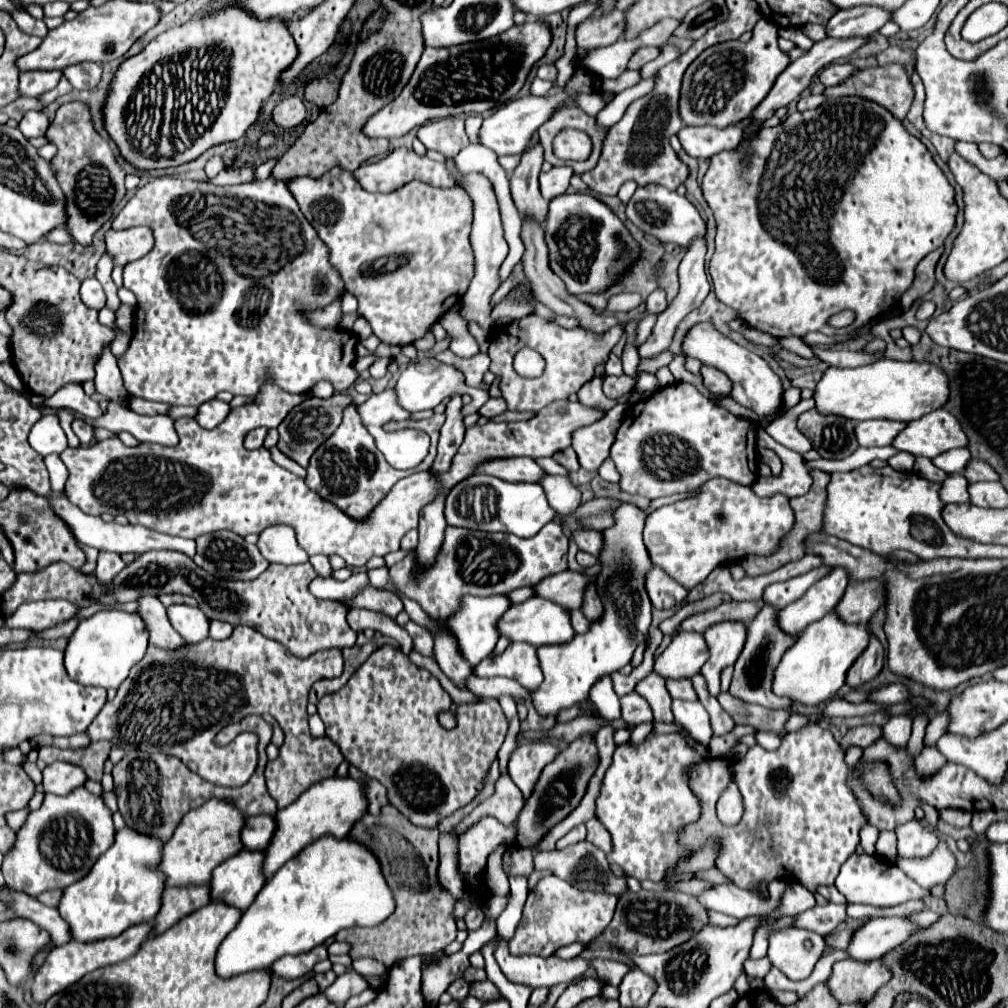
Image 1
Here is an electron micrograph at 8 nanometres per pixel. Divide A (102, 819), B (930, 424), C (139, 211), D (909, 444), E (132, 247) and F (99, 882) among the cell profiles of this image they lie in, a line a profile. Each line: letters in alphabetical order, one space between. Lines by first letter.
A
B D
C
E
F

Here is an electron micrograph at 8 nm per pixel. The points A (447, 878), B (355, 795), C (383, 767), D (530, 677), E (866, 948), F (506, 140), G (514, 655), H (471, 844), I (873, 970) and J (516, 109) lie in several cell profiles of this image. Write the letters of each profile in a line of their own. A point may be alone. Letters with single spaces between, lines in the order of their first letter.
A
B
C
D G
E
F J
H
I

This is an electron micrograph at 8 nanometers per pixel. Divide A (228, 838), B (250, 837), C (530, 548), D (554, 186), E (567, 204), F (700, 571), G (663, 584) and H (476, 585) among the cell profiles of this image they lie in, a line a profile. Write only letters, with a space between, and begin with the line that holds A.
A
B
C H
D
E
F
G

